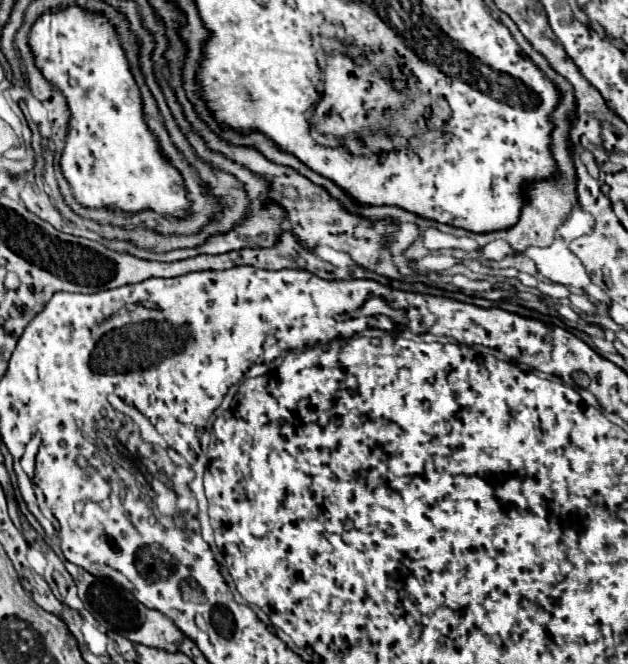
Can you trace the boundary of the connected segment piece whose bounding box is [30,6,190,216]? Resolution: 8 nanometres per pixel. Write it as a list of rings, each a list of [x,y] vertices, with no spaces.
[[[78,6],[66,8],[64,12],[44,14],[30,30],[30,48],[36,56],[38,68],[58,90],[62,90],[72,112],[70,132],[66,138],[66,148],[62,152],[64,176],[72,184],[76,200],[84,206],[102,208],[112,204],[128,214],[150,208],[170,216],[184,216],[190,202],[186,200],[182,180],[178,172],[168,162],[164,162],[156,138],[150,134],[144,122],[140,92],[130,74],[124,50],[120,48],[116,38],[118,34],[104,16],[84,12]]]

